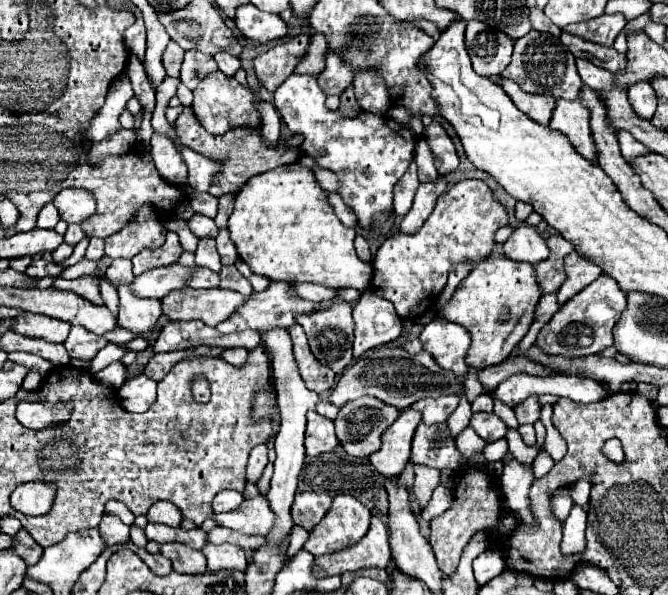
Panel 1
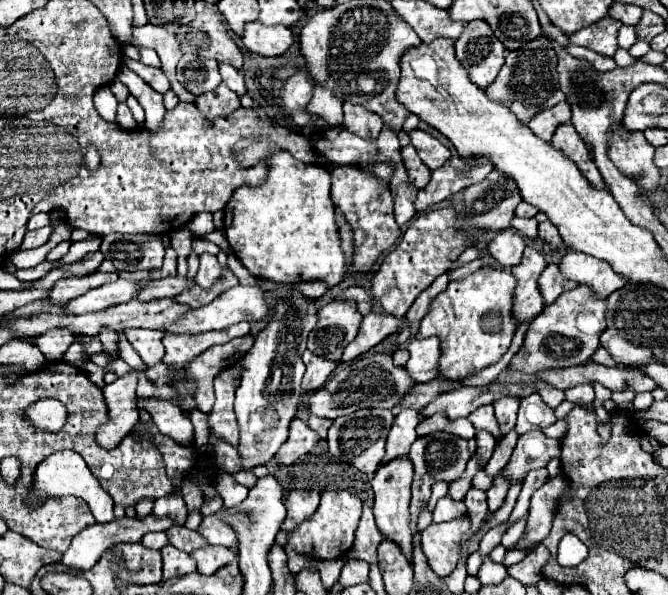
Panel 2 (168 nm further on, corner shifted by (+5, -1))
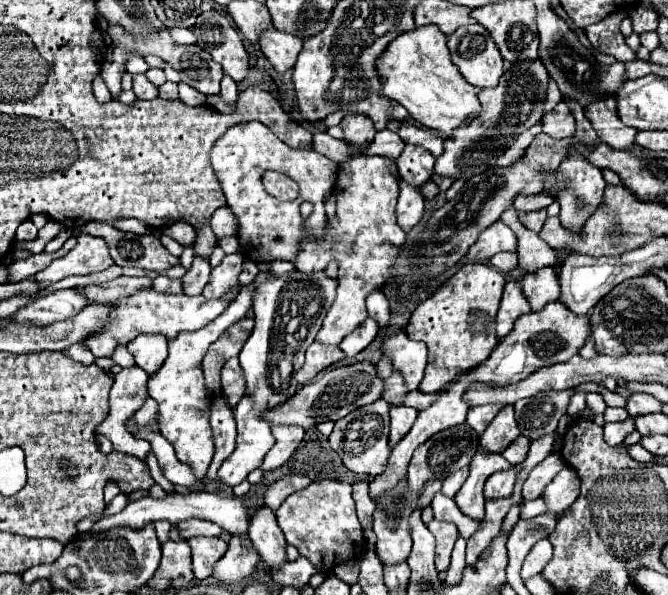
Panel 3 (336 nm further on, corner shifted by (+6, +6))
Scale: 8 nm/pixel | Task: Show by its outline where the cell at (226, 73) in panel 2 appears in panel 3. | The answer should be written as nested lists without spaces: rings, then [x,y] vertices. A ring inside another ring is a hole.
[[[223,76],[223,80],[221,80],[221,92],[219,92],[219,96],[223,98],[223,102],[233,106],[237,102],[237,94],[239,94],[237,84],[229,76]]]

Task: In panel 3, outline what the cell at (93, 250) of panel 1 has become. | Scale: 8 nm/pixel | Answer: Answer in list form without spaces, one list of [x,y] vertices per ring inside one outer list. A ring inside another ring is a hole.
[[[79,234],[77,246],[65,258],[51,262],[49,268],[35,274],[35,278],[37,278],[39,286],[49,286],[49,284],[63,280],[67,276],[91,274],[91,272],[105,270],[109,266],[113,266],[113,260],[111,260],[105,240],[97,238],[97,236]]]

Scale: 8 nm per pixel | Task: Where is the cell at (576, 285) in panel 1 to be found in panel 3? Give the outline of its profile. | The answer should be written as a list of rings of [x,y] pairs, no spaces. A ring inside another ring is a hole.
[[[541,268],[535,274],[523,274],[523,294],[531,304],[531,312],[539,312],[545,304],[559,300],[561,288],[551,268]]]

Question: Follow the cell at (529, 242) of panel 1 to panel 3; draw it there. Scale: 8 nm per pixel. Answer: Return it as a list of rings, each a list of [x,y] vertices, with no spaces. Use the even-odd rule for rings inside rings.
[[[503,222],[491,224],[491,228],[483,230],[477,238],[477,242],[467,252],[467,262],[487,262],[499,252],[515,252],[517,240],[511,228],[507,228]]]

